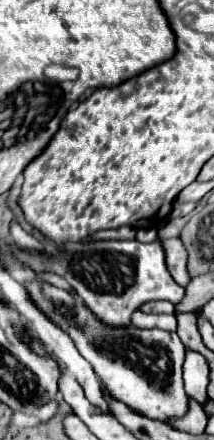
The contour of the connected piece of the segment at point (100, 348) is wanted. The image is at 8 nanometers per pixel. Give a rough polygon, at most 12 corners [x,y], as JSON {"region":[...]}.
{"region":[[42,278],[30,300],[104,392],[170,424],[188,412],[176,332],[114,328]]}

